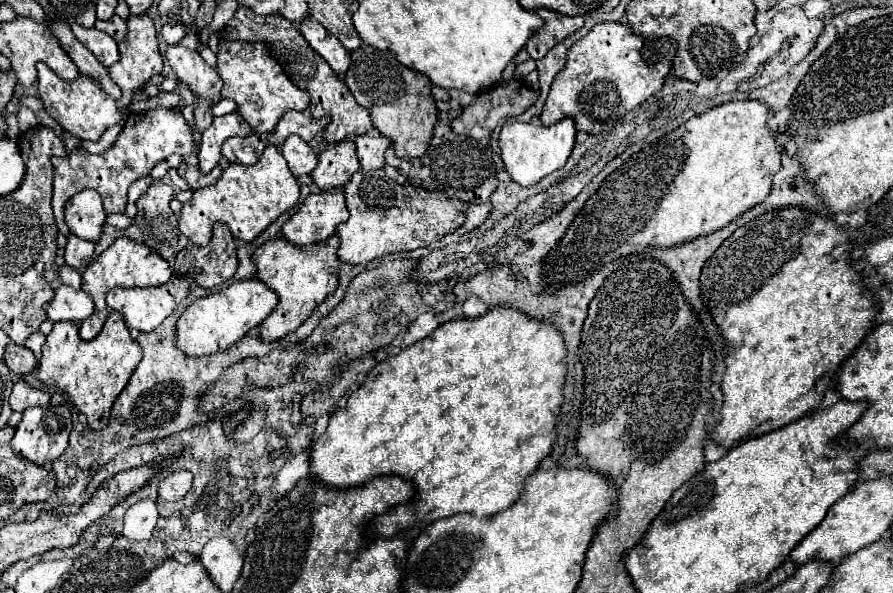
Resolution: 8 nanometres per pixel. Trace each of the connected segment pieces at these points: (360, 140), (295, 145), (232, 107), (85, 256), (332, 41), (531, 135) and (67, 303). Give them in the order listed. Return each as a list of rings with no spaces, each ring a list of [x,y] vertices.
[[[360,135],[356,137],[356,151],[362,169],[382,169],[384,151],[392,145],[388,137],[382,135]]]
[[[296,135],[286,139],[286,143],[282,145],[282,155],[294,177],[310,175],[318,165],[318,157],[312,151],[312,147]]]
[[[222,99],[214,107],[212,107],[212,113],[215,117],[222,116],[227,113],[236,111],[237,105],[234,101],[229,99]]]
[[[68,235],[68,245],[66,245],[66,253],[64,259],[70,267],[74,269],[84,269],[94,253],[94,243],[92,241],[84,241],[76,235]]]
[[[306,17],[300,25],[298,25],[300,33],[304,35],[304,39],[310,43],[310,47],[322,55],[326,59],[326,63],[334,69],[334,73],[342,75],[346,73],[348,65],[350,65],[350,53],[342,47],[342,43],[330,35],[316,19]]]
[[[564,117],[558,123],[544,127],[544,125],[532,125],[532,123],[504,123],[500,131],[500,149],[502,149],[502,161],[504,169],[510,173],[510,177],[518,185],[534,185],[548,173],[554,173],[556,169],[564,167],[566,159],[570,157],[574,149],[574,123],[572,117]]]
[[[60,285],[54,289],[54,297],[46,303],[46,315],[50,321],[84,321],[94,313],[94,301],[82,289],[72,289],[68,285]]]

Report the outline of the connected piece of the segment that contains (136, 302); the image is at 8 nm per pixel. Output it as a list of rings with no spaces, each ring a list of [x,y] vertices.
[[[172,277],[166,285],[160,287],[146,287],[146,289],[126,289],[126,287],[114,287],[108,291],[106,295],[106,303],[110,309],[120,311],[124,315],[124,321],[128,325],[128,329],[136,329],[136,331],[154,331],[168,315],[174,313],[174,309],[178,307],[178,303],[190,293],[190,281],[186,281],[184,277]]]

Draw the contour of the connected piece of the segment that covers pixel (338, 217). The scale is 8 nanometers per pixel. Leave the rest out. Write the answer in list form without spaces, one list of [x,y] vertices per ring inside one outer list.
[[[340,189],[308,195],[298,213],[282,227],[282,237],[296,245],[318,243],[334,235],[336,227],[348,219],[344,193]]]

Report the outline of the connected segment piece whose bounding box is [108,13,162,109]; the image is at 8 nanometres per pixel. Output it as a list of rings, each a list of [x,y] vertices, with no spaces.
[[[144,13],[144,15],[130,15],[126,19],[128,25],[128,33],[126,37],[118,43],[118,51],[120,51],[120,61],[114,63],[112,67],[108,67],[110,77],[114,79],[114,83],[122,89],[122,97],[116,101],[120,109],[128,109],[128,105],[132,103],[132,95],[154,75],[162,73],[162,57],[158,51],[158,37],[156,37],[156,27],[154,21]]]

